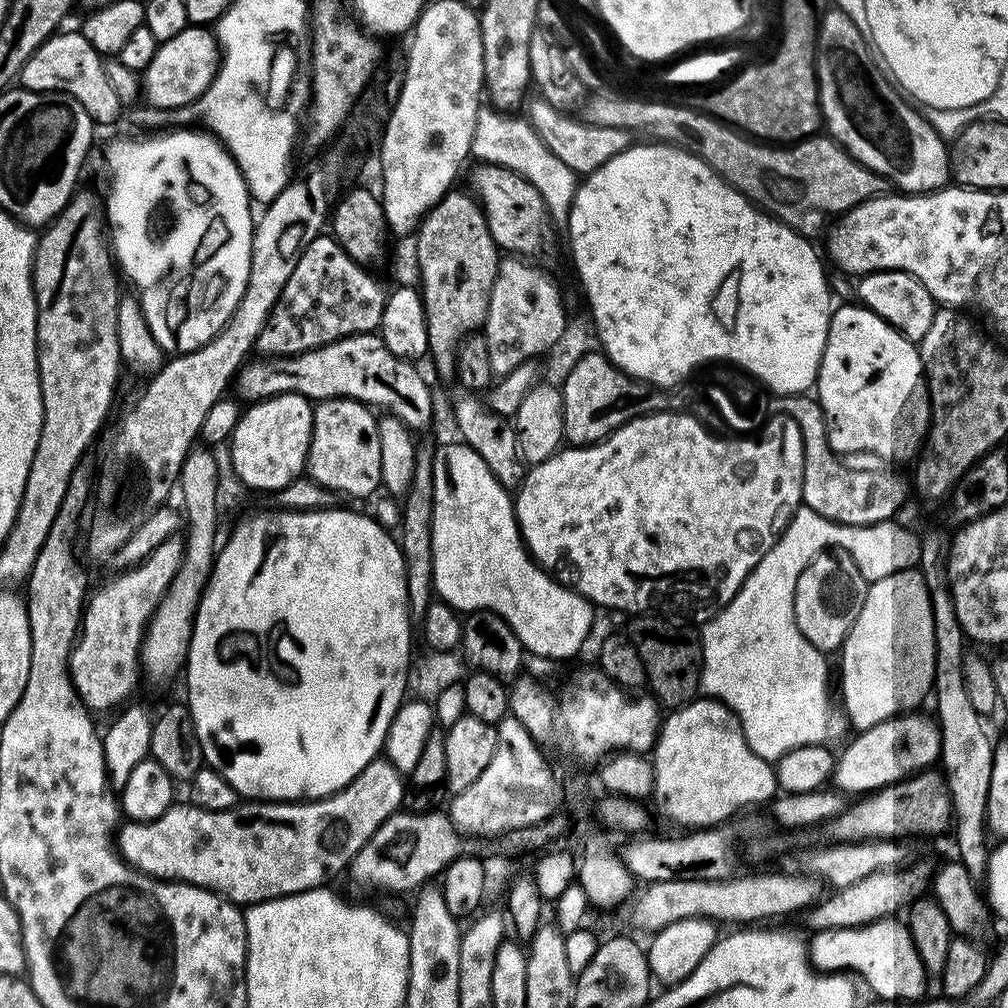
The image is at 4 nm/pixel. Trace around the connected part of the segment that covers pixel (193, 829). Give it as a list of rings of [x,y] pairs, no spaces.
[[[377,758],[371,760],[366,766],[366,770],[362,770],[362,774],[354,777],[341,792],[335,792],[332,796],[303,802],[244,802],[230,812],[211,812],[205,808],[197,808],[191,802],[185,802],[185,804],[176,802],[156,820],[121,823],[115,833],[114,843],[123,860],[132,865],[137,872],[143,872],[144,875],[158,880],[195,884],[197,888],[207,888],[209,892],[214,892],[216,895],[224,897],[225,900],[231,900],[237,906],[251,906],[261,904],[263,900],[277,900],[280,896],[293,896],[299,892],[309,892],[311,888],[327,885],[328,879],[338,875],[343,868],[345,871],[358,854],[358,850],[362,850],[362,846],[366,846],[366,842],[372,837],[374,830],[378,830],[378,826],[382,826],[382,822],[386,822],[386,818],[390,818],[395,812],[401,811],[404,803],[405,785],[405,777],[389,760]]]

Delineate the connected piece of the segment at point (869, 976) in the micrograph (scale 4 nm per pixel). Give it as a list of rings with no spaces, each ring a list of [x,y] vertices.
[[[896,918],[874,920],[871,924],[862,924],[858,928],[822,932],[819,933],[818,940],[820,945],[817,946],[816,952],[814,948],[810,959],[821,973],[840,974],[845,970],[849,973],[857,972],[868,983],[873,997],[882,1000],[916,1002],[925,995],[926,969],[907,927],[901,921],[899,924]]]

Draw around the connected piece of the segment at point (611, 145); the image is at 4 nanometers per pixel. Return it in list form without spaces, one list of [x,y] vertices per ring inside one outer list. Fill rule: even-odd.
[[[543,98],[531,100],[529,99],[526,104],[527,121],[537,132],[538,138],[548,148],[550,154],[554,154],[554,157],[564,162],[575,174],[587,174],[598,170],[598,166],[610,162],[610,158],[622,154],[634,143],[633,133],[626,130],[618,130],[614,126],[586,124],[580,118],[571,120],[570,117],[563,116],[565,113],[548,103],[547,100]]]

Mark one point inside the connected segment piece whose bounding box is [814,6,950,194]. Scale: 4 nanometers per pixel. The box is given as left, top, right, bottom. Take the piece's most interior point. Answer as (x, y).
(868, 115)

